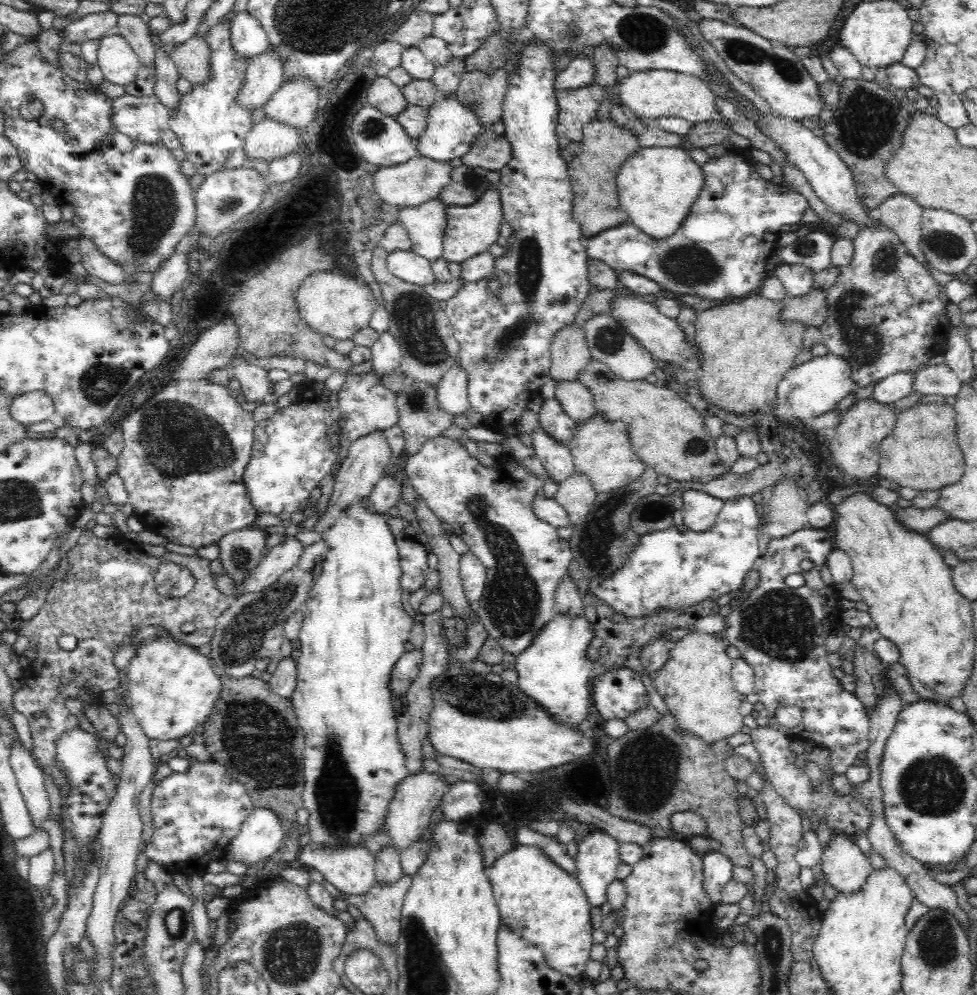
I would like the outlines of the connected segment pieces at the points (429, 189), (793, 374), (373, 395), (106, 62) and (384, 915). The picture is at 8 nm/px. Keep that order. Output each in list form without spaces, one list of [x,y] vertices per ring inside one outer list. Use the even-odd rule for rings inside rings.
[[[421,156],[392,167],[380,167],[374,176],[374,189],[378,197],[388,205],[401,209],[419,206],[420,204],[438,199],[442,190],[452,184],[452,168],[450,162],[437,162]]]
[[[831,352],[823,356],[813,356],[808,362],[793,366],[784,375],[777,388],[777,398],[770,411],[780,422],[804,422],[809,424],[814,418],[837,408],[840,401],[855,391],[856,384],[852,378],[852,369],[845,358]]]
[[[360,373],[347,375],[340,392],[337,394],[337,407],[339,409],[338,430],[341,432],[338,459],[333,465],[330,475],[334,477],[338,472],[342,461],[346,458],[349,448],[355,440],[366,436],[372,430],[386,430],[397,424],[399,415],[397,412],[397,395],[380,384],[378,376],[374,373]]]
[[[115,31],[103,35],[99,40],[97,59],[104,78],[118,86],[134,82],[142,67],[128,41]]]
[[[400,876],[395,882],[386,885],[376,882],[366,893],[334,899],[347,899],[372,923],[377,940],[396,945],[400,936],[403,900],[412,882],[411,876]]]

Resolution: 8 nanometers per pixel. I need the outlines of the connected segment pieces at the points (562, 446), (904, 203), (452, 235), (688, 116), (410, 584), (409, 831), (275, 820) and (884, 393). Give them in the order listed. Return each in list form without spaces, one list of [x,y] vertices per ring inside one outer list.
[[[539,424],[530,433],[533,448],[542,466],[557,484],[575,472],[573,458],[566,442],[557,442]]]
[[[901,193],[878,206],[879,219],[900,237],[908,252],[922,265],[927,262],[919,247],[923,210],[916,200]]]
[[[493,187],[471,206],[450,206],[447,213],[447,226],[443,236],[443,258],[450,263],[462,265],[474,256],[486,252],[496,243],[500,234],[499,226],[504,222],[500,194]]]
[[[647,70],[635,72],[623,78],[619,86],[621,101],[639,118],[684,118],[693,125],[708,122],[716,112],[716,95],[710,87],[694,75],[680,74],[669,70]]]
[[[413,538],[398,539],[396,541],[399,548],[402,574],[400,577],[401,587],[406,595],[414,592],[426,582],[426,576],[430,574],[428,567],[429,551],[425,544]]]
[[[423,768],[418,772],[408,772],[396,786],[394,796],[388,804],[384,825],[389,838],[391,838],[391,844],[397,850],[404,850],[404,848],[416,843],[422,834],[425,834],[432,813],[452,786],[452,783],[449,783],[444,776],[444,772],[449,771],[441,768],[435,772],[429,772]]]
[[[253,807],[238,834],[228,844],[224,860],[252,866],[272,856],[284,839],[285,832],[276,813],[268,808]]]
[[[922,369],[898,372],[878,381],[875,384],[871,397],[882,404],[893,404],[896,401],[901,401],[906,396],[910,396],[910,394],[915,392],[913,382],[915,381],[915,376]]]

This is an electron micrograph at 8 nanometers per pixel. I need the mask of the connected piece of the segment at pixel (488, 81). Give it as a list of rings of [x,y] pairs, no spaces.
[[[504,66],[484,72],[472,70],[465,72],[458,82],[455,97],[467,104],[487,129],[501,120],[502,102],[507,91],[508,74]]]

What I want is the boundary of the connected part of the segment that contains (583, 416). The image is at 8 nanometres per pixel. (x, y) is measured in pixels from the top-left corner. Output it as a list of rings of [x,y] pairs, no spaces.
[[[579,380],[560,381],[555,397],[574,422],[586,421],[597,413],[592,393]]]

